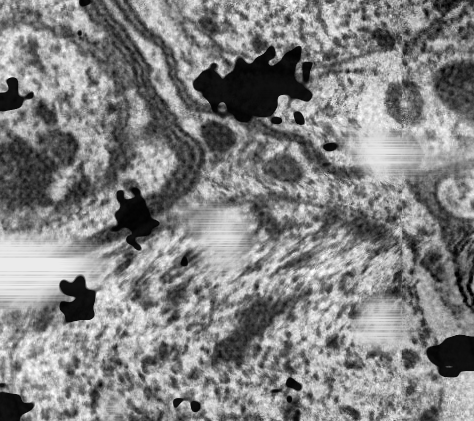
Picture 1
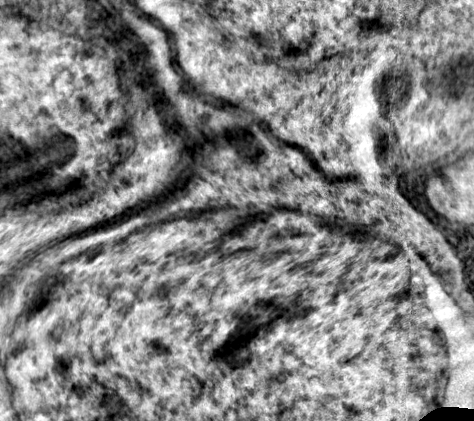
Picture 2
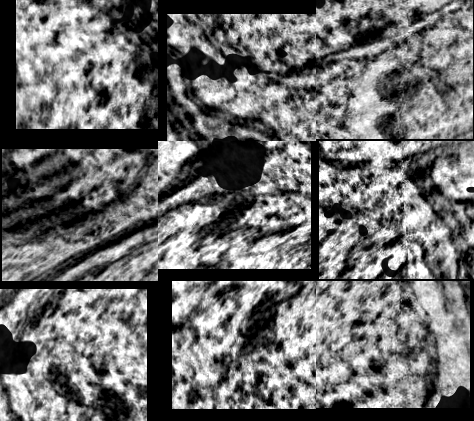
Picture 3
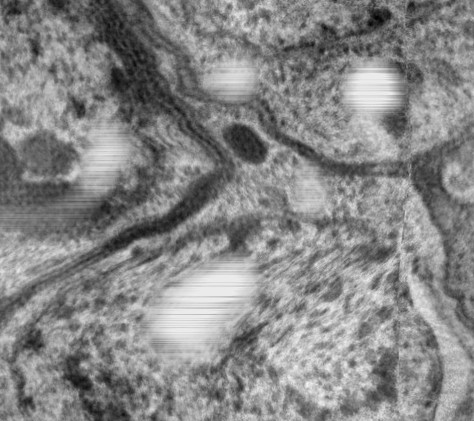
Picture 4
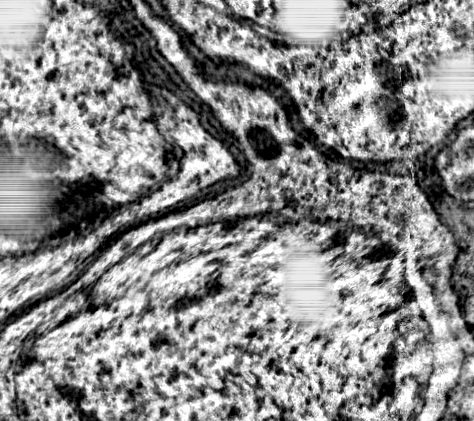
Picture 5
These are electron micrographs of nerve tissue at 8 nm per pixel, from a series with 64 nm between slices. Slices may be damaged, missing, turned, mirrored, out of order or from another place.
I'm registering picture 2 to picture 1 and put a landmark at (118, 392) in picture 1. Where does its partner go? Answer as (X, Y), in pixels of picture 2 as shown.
(111, 390)

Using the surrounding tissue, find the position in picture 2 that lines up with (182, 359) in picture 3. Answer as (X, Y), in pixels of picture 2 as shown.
(150, 373)

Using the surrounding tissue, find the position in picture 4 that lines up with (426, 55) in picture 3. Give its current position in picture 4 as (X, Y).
(424, 48)

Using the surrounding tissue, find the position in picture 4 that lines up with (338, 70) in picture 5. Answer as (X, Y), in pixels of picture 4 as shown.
(331, 71)

